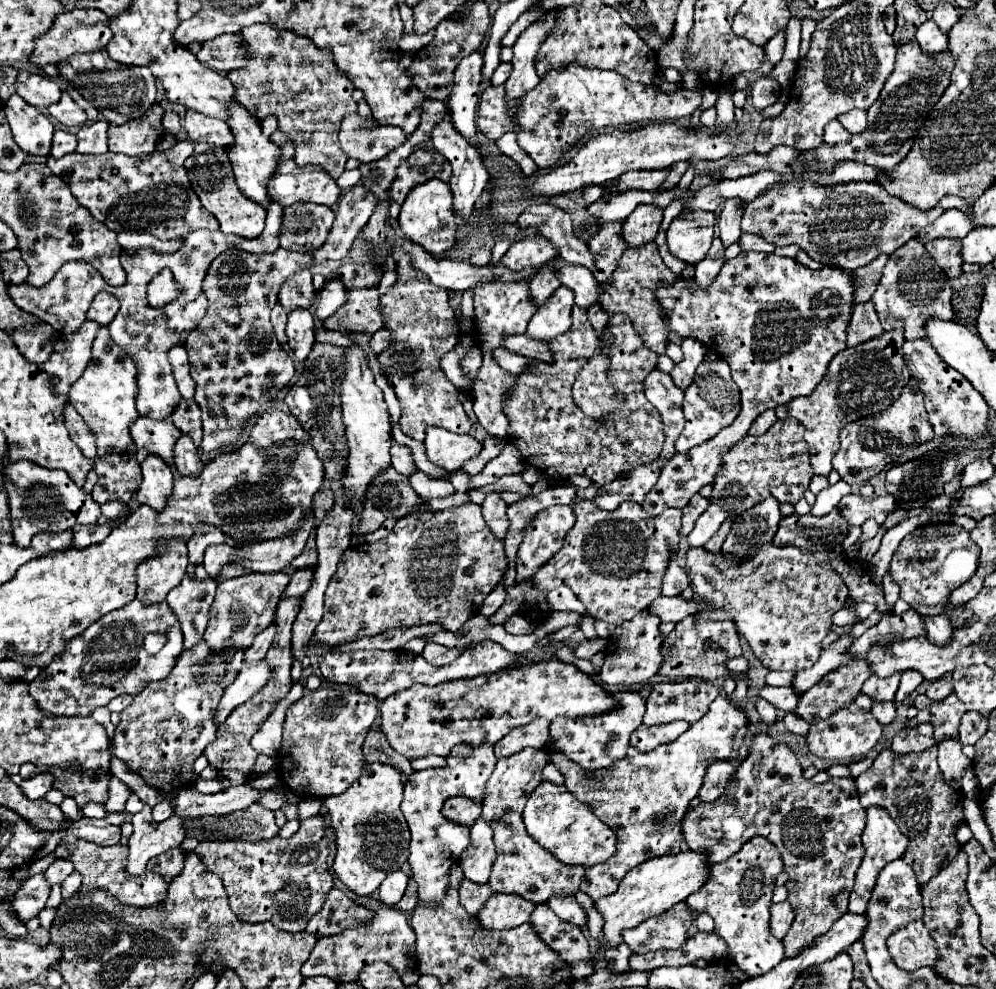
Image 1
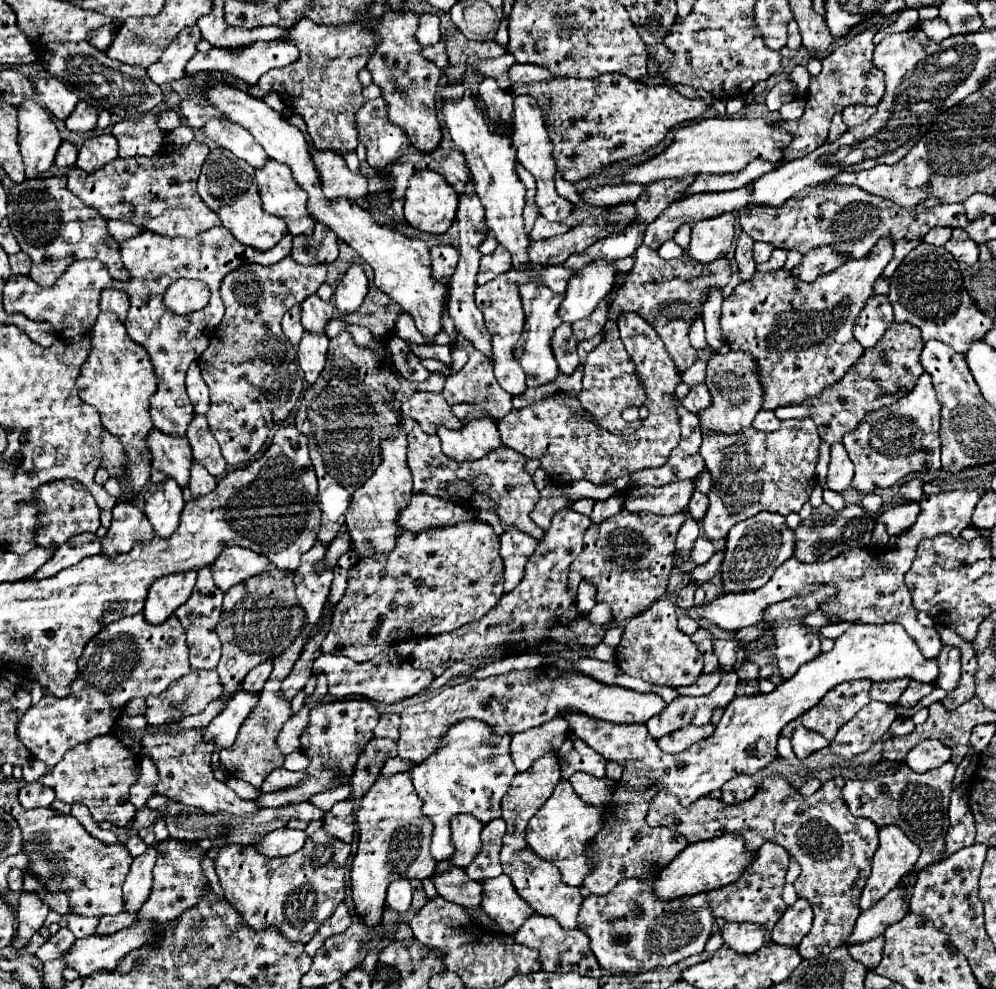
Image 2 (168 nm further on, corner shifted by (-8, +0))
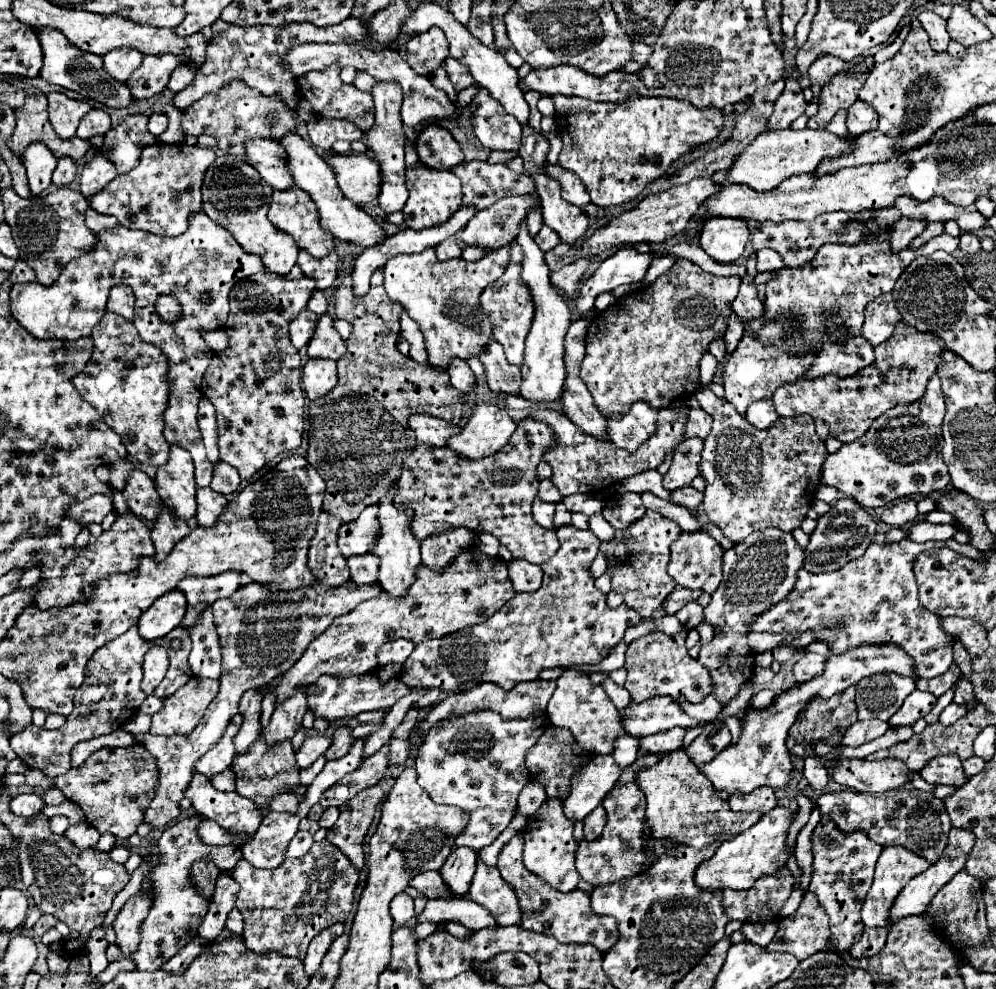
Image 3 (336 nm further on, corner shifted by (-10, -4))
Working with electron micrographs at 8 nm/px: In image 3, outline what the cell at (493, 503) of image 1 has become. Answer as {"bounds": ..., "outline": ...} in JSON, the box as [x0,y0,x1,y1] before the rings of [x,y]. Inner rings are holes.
{"bounds":[508,560,542,592],"outline":[[[510,560],[508,572],[516,592],[536,592],[542,584],[542,568],[536,564],[528,564],[524,560]]]}

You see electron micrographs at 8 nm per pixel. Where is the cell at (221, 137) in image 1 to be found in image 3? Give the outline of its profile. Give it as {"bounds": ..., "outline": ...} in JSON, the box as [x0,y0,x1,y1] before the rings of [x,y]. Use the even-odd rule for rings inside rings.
{"bounds":[246,140,294,190],"outline":[[[248,140],[246,160],[264,176],[264,180],[276,190],[288,190],[294,186],[292,174],[286,168],[286,150],[272,140]]]}

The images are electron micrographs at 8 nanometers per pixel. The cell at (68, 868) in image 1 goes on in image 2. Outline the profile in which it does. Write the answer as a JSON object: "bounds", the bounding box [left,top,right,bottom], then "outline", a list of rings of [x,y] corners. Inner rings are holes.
{"bounds":[44,890,68,914],"outline":[[[46,890],[44,900],[50,906],[50,910],[54,910],[54,912],[58,912],[58,914],[68,912],[68,894],[64,890],[58,890],[58,892],[48,892]]]}

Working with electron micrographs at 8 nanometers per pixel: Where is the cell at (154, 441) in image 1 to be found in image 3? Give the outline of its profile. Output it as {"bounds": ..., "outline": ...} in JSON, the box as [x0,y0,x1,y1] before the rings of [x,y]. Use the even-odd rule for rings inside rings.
{"bounds":[154,446,196,520],"outline":[[[170,446],[170,460],[158,468],[154,482],[160,498],[176,518],[190,520],[196,516],[194,462],[184,448]]]}

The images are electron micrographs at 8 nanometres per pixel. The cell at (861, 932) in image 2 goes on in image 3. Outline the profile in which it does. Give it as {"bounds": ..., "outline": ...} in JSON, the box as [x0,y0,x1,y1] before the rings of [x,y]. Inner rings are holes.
{"bounds":[890,828,974,922],"outline":[[[952,828],[952,830],[950,830],[950,842],[948,842],[948,846],[946,846],[942,858],[940,858],[936,864],[932,864],[926,872],[922,872],[920,876],[912,878],[912,880],[908,882],[908,886],[906,886],[906,888],[900,892],[900,896],[896,898],[896,902],[894,902],[894,906],[892,906],[892,912],[890,912],[892,922],[896,922],[896,920],[900,920],[900,918],[904,918],[904,916],[922,914],[922,912],[928,908],[928,904],[932,902],[932,898],[936,896],[936,892],[938,892],[944,884],[948,884],[954,874],[958,874],[958,872],[964,868],[964,860],[968,860],[968,852],[972,850],[972,844],[974,844],[972,832],[964,832],[964,830]]]}

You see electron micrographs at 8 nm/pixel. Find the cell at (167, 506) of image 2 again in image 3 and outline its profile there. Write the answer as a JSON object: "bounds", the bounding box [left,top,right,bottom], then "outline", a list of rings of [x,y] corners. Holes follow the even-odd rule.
{"bounds":[152,508,190,562],"outline":[[[164,508],[162,514],[158,516],[158,520],[154,522],[154,530],[152,530],[152,542],[156,548],[154,560],[162,562],[170,554],[174,544],[180,542],[182,538],[186,538],[188,534],[190,534],[188,524],[182,520],[176,520],[174,514],[168,508]]]}

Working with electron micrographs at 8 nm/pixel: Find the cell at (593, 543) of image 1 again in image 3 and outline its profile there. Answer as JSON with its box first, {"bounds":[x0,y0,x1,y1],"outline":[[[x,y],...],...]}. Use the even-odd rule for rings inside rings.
{"bounds":[600,510,680,620],"outline":[[[646,510],[646,516],[640,518],[638,522],[632,524],[632,528],[618,532],[616,538],[632,538],[632,540],[610,540],[600,544],[600,552],[608,556],[608,574],[612,576],[612,590],[624,594],[626,604],[640,612],[644,620],[652,616],[654,610],[662,606],[666,596],[674,590],[676,582],[668,576],[666,566],[668,566],[668,552],[672,540],[680,536],[680,526],[666,516]]]}

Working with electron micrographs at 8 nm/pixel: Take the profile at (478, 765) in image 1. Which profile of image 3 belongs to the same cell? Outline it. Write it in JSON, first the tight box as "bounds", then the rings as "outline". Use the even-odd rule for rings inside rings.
{"bounds":[416,710,548,852],"outline":[[[478,710],[472,714],[466,714],[462,718],[450,716],[430,728],[424,742],[420,744],[418,758],[416,758],[416,770],[418,770],[418,784],[428,790],[432,800],[436,804],[454,804],[464,808],[470,814],[468,828],[456,838],[456,846],[470,846],[476,852],[484,846],[490,846],[502,830],[510,824],[510,820],[516,814],[516,802],[522,786],[526,786],[532,776],[526,768],[526,754],[528,750],[538,742],[538,738],[548,728],[548,720],[542,712],[536,712],[528,718],[514,718],[504,720],[500,714],[496,716],[492,710]]]}

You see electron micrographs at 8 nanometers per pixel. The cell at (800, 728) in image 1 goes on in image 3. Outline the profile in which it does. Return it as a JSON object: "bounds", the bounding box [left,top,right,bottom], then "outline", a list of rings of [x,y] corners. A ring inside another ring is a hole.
{"bounds":[802,756,828,792],"outline":[[[808,756],[804,760],[804,770],[802,772],[804,772],[804,778],[808,780],[808,784],[810,784],[810,788],[814,792],[822,792],[826,788],[828,770],[826,770],[826,766],[820,760],[816,760],[814,756]]]}

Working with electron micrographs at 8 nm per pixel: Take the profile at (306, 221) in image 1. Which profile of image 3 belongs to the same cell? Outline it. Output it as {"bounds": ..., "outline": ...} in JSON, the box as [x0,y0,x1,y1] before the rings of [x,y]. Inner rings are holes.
{"bounds":[298,250,338,290],"outline":[[[300,250],[298,266],[304,272],[304,276],[308,276],[316,282],[316,290],[330,288],[338,276],[336,252],[330,252],[330,256],[326,256],[326,260],[312,260],[312,256],[308,256],[308,252]]]}

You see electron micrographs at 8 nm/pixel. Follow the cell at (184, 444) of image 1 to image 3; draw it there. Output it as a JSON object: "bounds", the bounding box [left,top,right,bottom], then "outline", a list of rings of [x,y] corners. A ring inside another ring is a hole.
{"bounds":[196,488,228,528],"outline":[[[198,488],[196,496],[198,496],[198,514],[196,514],[198,524],[202,528],[214,526],[228,504],[228,498],[212,492],[212,488]]]}

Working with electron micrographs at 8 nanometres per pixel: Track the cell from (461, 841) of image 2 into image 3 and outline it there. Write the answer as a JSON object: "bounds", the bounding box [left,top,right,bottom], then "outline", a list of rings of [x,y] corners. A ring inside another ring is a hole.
{"bounds":[440,848,478,896],"outline":[[[454,848],[452,856],[440,868],[440,876],[454,896],[466,896],[476,870],[478,852],[472,848]]]}

